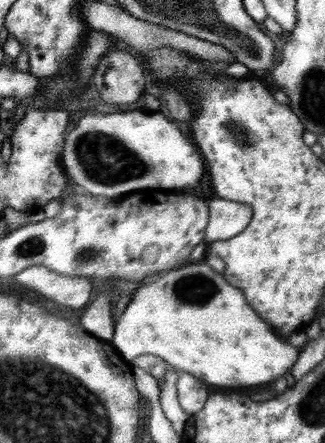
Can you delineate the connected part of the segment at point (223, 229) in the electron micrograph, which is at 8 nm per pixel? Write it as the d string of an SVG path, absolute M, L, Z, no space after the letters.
M219 196L211 197L208 203L212 210L208 216L204 242L210 243L235 237L251 221L253 209Z

